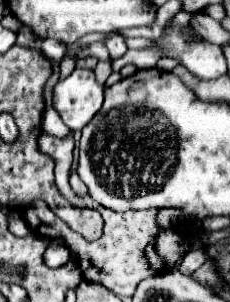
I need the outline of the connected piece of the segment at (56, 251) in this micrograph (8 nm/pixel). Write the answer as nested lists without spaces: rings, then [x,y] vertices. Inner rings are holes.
[[[50,244],[44,252],[44,262],[48,264],[48,268],[58,268],[66,262],[66,246],[58,246],[58,244]]]

